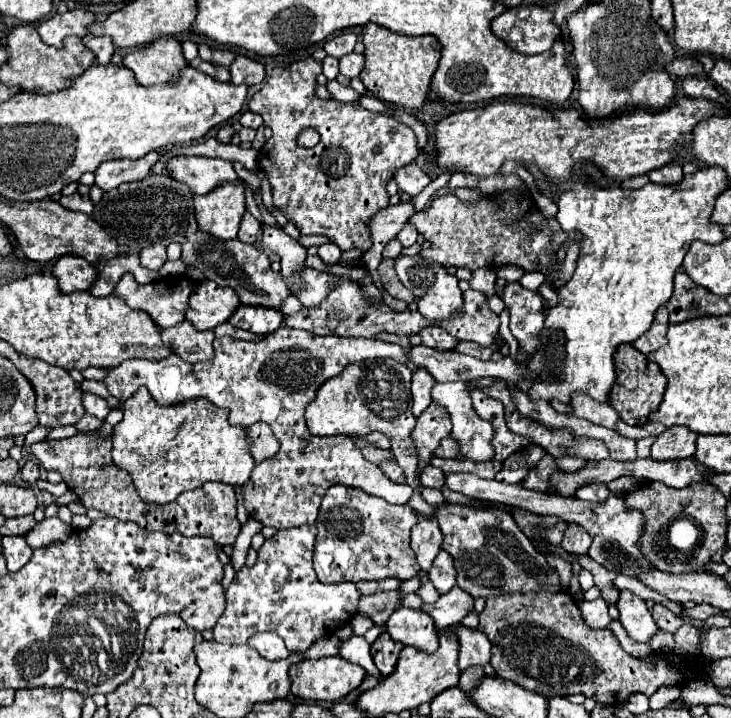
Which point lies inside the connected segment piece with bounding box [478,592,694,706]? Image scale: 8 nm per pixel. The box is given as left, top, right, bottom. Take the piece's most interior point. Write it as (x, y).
(540, 641)

